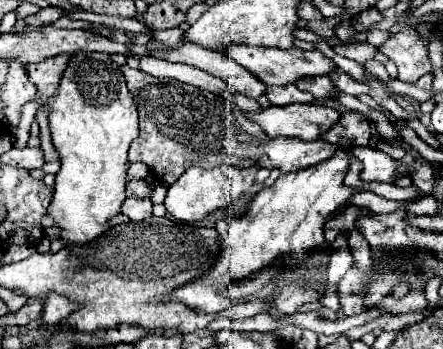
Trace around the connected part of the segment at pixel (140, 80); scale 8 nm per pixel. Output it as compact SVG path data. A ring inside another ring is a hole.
M122 66L122 72L140 114L140 136L130 146L130 152L128 152L130 163L143 162L158 182L164 182L168 186L174 184L190 166L214 168L220 164L232 164L238 168L268 168L268 170L277 168L283 173L288 173L316 166L328 160L338 148L336 144L330 144L324 140L305 142L298 138L268 138L266 132L258 128L258 124L246 118L230 100L222 96L204 92L194 86L190 88L188 84L178 84L178 80L158 80L130 66Z

